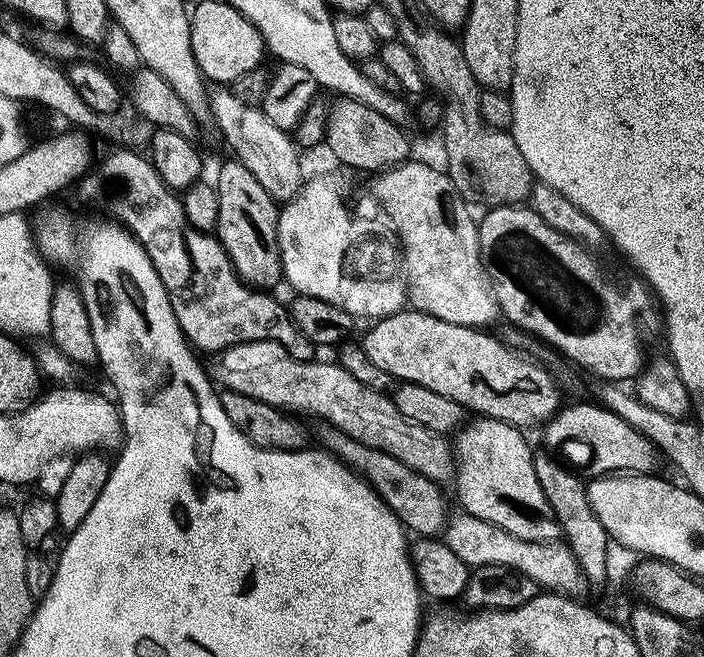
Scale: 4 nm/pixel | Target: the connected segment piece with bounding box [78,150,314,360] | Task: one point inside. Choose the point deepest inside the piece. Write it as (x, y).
(215, 310)

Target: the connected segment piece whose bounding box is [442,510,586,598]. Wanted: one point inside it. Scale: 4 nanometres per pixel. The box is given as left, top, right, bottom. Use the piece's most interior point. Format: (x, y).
(551, 565)

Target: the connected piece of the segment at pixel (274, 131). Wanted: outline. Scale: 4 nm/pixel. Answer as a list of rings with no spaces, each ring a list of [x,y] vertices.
[[[216,86],[208,94],[208,111],[211,119],[213,121],[216,119],[225,142],[232,147],[231,155],[239,160],[242,166],[246,166],[246,170],[250,170],[250,174],[254,174],[258,182],[262,182],[266,194],[270,194],[277,202],[287,202],[300,193],[300,187],[306,179],[306,171],[304,172],[303,166],[300,165],[301,149],[289,133],[283,132],[278,126],[274,126],[274,122],[270,122],[270,118],[266,118],[263,107],[247,105],[245,101],[239,101],[232,90],[224,86]]]

